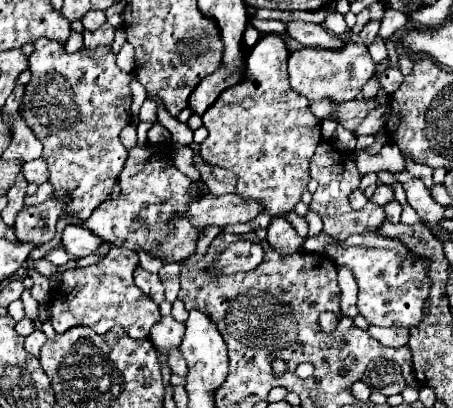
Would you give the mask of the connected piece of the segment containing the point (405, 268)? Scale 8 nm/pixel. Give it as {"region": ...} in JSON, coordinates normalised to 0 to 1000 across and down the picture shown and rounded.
{"region":[[[746,598],[720,603],[720,623],[737,632],[746,652],[768,652],[781,667],[781,681],[790,691],[790,760],[795,770],[826,799],[918,799],[932,784],[932,755],[945,730],[945,696],[949,686],[940,681],[940,657],[927,647],[918,632],[883,632],[874,618],[861,613],[834,613],[834,608],[751,608]]]}

